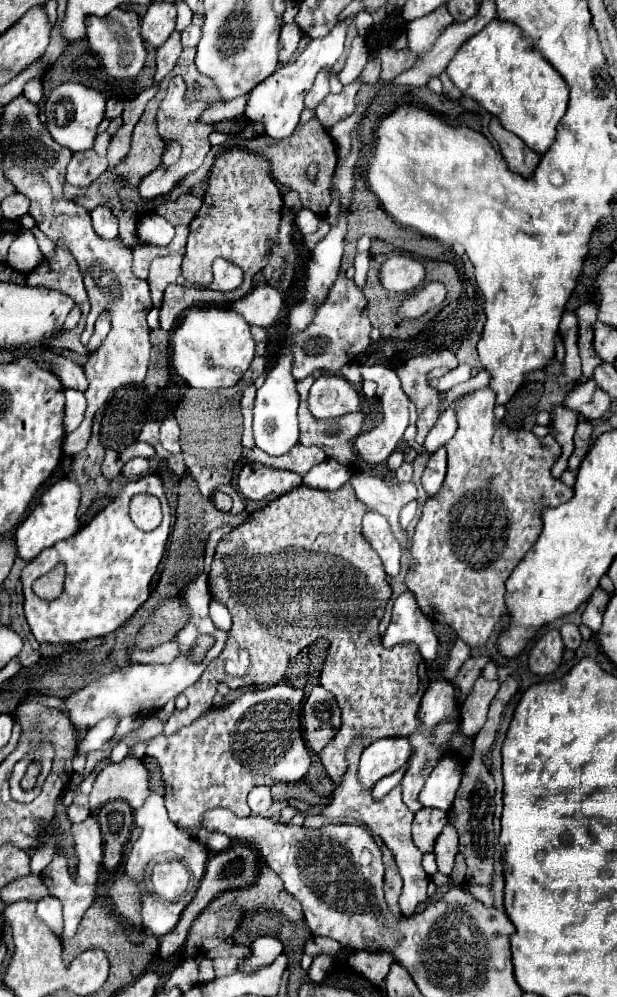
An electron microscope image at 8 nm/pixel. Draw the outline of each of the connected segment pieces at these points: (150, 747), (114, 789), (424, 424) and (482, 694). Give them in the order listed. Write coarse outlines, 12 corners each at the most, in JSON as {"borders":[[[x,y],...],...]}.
{"borders":[[[303,690],[245,692],[147,742],[169,818],[299,782]],[[139,758],[109,764],[89,794],[92,811],[114,800],[141,808],[151,794]],[[450,350],[417,356],[396,373],[417,408],[415,442],[423,446],[439,418],[441,394],[427,384],[427,372],[455,368]],[[477,678],[463,702],[461,734],[483,728],[497,680]]]}

